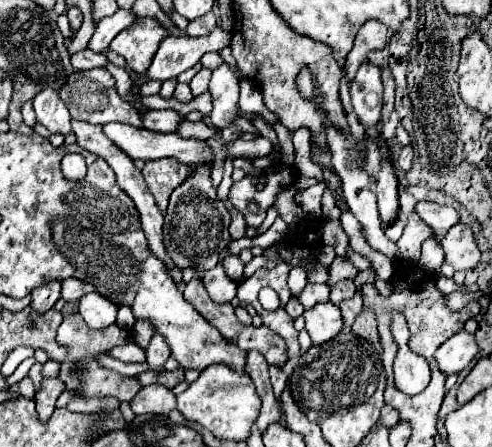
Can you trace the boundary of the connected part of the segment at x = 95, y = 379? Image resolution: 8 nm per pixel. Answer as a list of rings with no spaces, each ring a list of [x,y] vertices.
[[[71,314],[71,318],[65,318],[59,326],[59,332],[57,332],[57,342],[67,346],[71,352],[67,356],[67,360],[61,364],[61,374],[59,374],[59,380],[65,382],[67,390],[73,390],[73,388],[81,388],[81,392],[87,396],[87,398],[101,398],[101,396],[115,396],[119,398],[121,402],[131,402],[131,398],[139,392],[139,382],[135,378],[127,378],[127,376],[121,376],[117,372],[111,372],[111,370],[105,370],[101,368],[97,362],[95,362],[95,354],[97,352],[103,352],[103,350],[111,350],[113,346],[123,346],[127,342],[131,342],[133,336],[129,330],[121,330],[119,332],[119,326],[111,324],[109,328],[103,328],[103,330],[91,330],[87,328],[87,324],[83,324],[83,318],[79,314]]]

